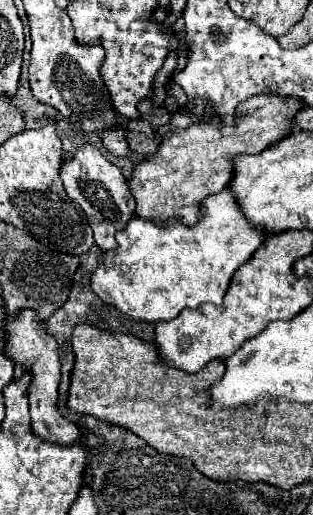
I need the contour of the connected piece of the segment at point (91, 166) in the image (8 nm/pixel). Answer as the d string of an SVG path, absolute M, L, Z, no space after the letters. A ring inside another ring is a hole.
M87 142L79 146L71 158L63 160L61 180L65 184L67 196L75 200L83 208L83 212L87 212L87 220L93 230L95 244L101 250L117 248L115 232L127 226L135 210L135 198L131 196L131 192L127 192L127 184L121 170L115 164L111 164L93 144Z

